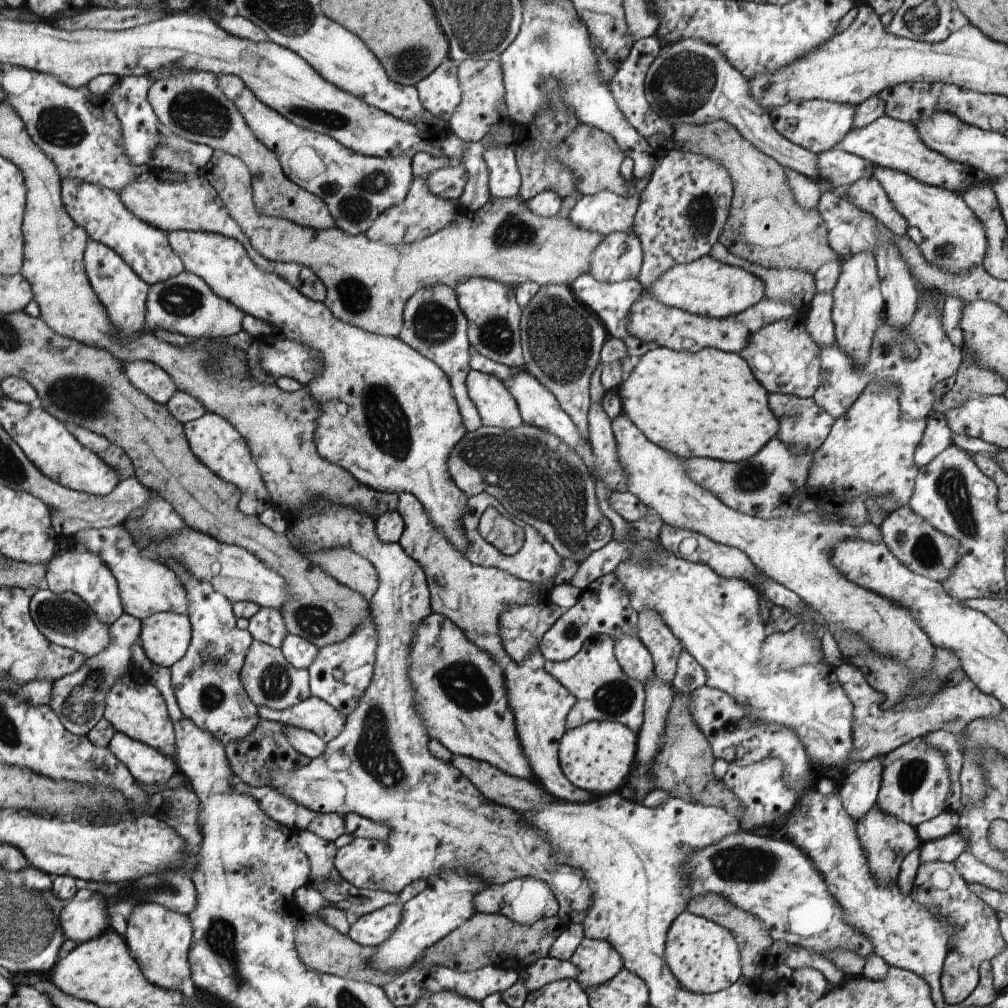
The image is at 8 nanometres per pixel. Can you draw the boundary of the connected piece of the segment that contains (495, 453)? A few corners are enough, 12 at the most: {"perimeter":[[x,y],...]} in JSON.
{"perimeter":[[524,422],[468,431],[449,468],[581,563],[614,538],[590,468]]}

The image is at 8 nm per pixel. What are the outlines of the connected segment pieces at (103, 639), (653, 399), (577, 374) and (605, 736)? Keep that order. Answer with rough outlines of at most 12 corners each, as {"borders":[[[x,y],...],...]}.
{"borders":[[[45,586],[29,613],[45,637],[86,658],[111,643],[109,624],[73,592]],[[656,347],[616,389],[682,459],[737,463],[777,436],[738,353]],[[568,286],[522,307],[532,373],[589,437],[606,330]],[[592,721],[566,730],[562,772],[608,795],[631,774],[636,734]]]}

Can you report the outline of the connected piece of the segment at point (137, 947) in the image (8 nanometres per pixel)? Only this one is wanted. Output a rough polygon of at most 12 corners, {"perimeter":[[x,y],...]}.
{"perimeter":[[136,905],[126,940],[150,982],[192,976],[190,916]]}

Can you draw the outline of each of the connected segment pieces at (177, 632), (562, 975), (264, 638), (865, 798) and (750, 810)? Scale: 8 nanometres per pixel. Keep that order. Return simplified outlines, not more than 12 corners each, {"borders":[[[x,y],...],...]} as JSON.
{"borders":[[[162,611],[142,619],[140,644],[159,667],[186,654],[187,615]],[[552,957],[519,970],[534,992],[554,981],[575,979],[577,966]],[[262,607],[249,619],[254,641],[281,648],[289,634],[284,614]],[[883,758],[860,762],[840,786],[858,822],[877,804]],[[780,759],[729,763],[722,779],[746,807],[744,830],[795,807]]]}

